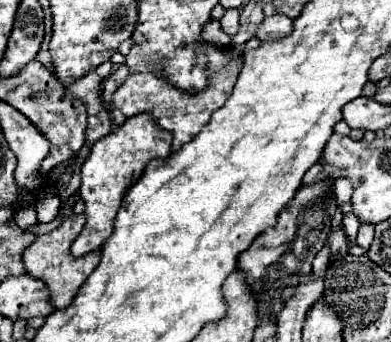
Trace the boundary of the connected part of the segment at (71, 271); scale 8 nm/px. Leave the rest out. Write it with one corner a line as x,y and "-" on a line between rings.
73,215
71,219
63,221
55,231
47,233
47,235
39,235
35,239
35,243
29,245
21,255
25,271
31,277
41,279
45,283
45,287
49,289
49,301
57,309
65,309
73,301
77,289
89,277
89,273
97,267
97,261
99,261
99,251
95,251
95,257
77,257
75,259
75,257
69,255
69,247
75,241
75,237
81,233
83,225
85,225
85,217
83,215

